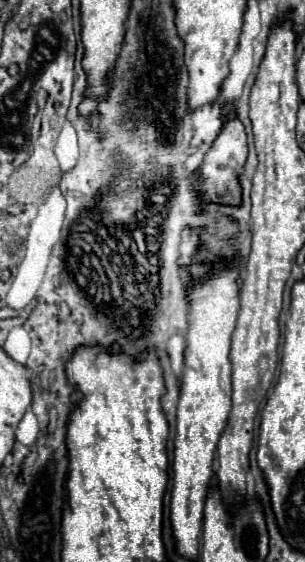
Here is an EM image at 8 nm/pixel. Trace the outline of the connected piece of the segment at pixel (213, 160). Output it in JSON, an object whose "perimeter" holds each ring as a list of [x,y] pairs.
{"perimeter":[[[230,118],[228,124],[218,134],[218,138],[214,140],[214,144],[210,146],[210,150],[206,152],[204,162],[200,164],[202,184],[198,184],[196,188],[200,192],[204,192],[204,200],[212,200],[212,202],[220,202],[220,204],[240,204],[238,172],[244,166],[246,156],[248,156],[248,146],[246,146],[244,126],[238,120]]]}

